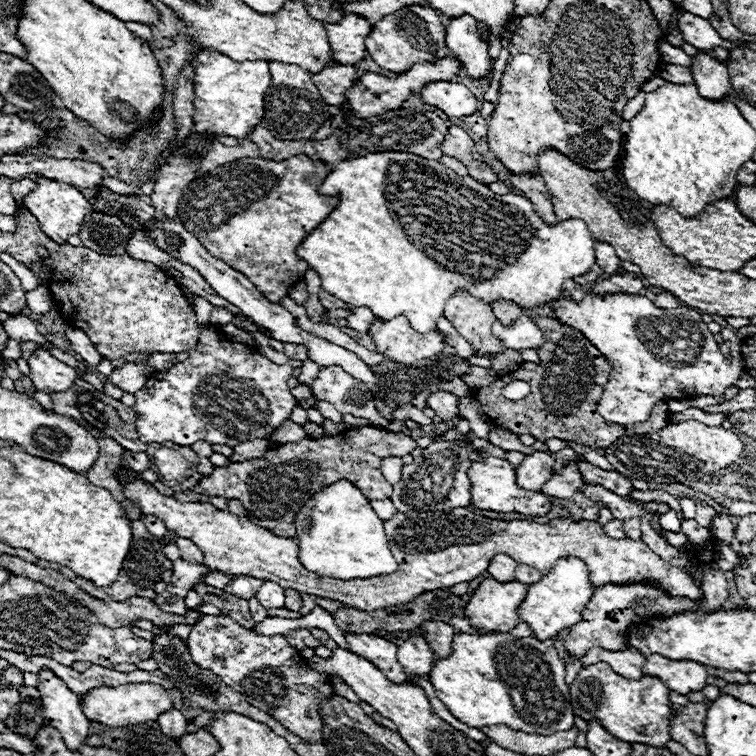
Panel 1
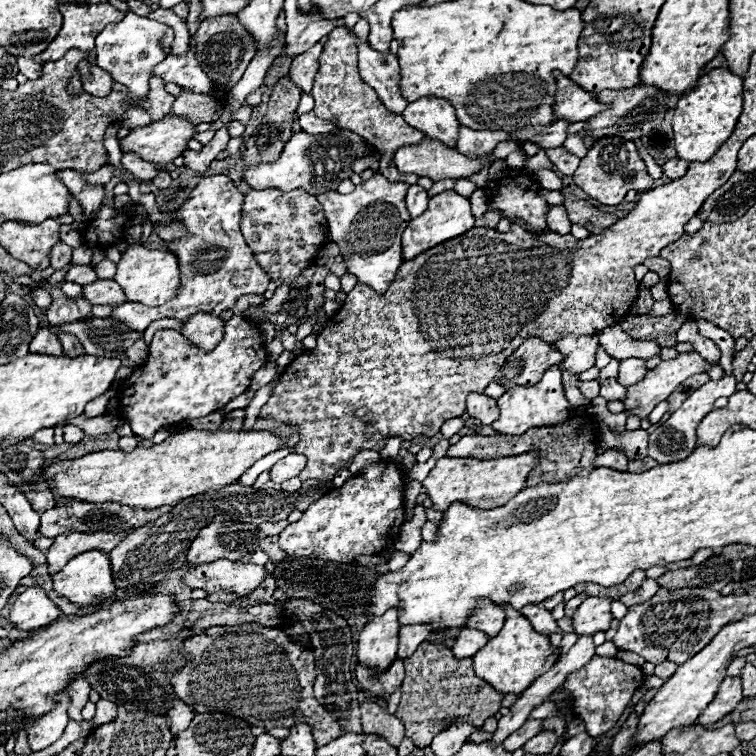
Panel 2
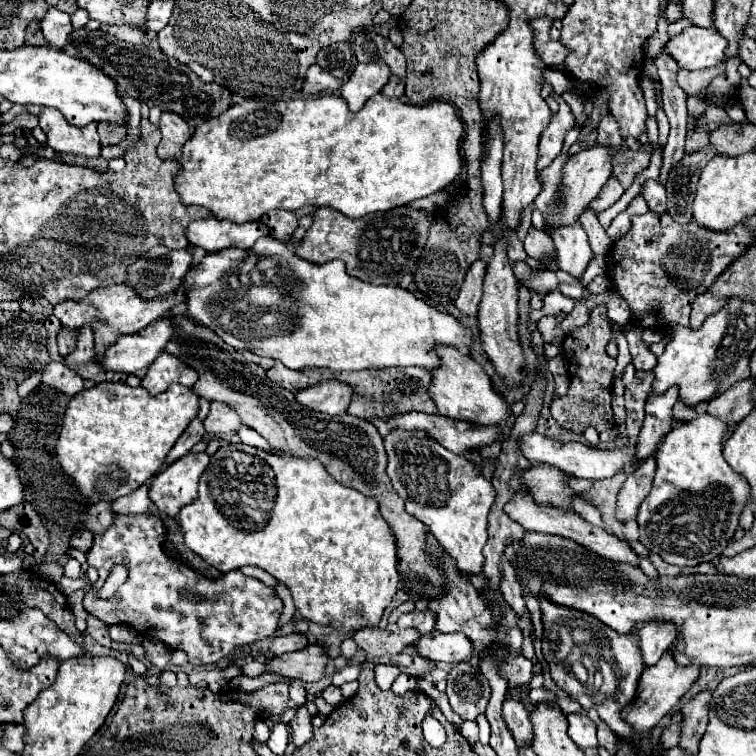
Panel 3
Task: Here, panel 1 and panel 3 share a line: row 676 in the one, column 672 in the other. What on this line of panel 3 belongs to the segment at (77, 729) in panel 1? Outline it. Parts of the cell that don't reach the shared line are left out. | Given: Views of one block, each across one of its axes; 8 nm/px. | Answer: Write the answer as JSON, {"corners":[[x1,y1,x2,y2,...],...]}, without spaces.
{"corners":[[688,26,688,28,684,28,682,34,678,34,666,42,666,52,684,70,706,70,706,68,712,68,712,66,718,66,720,62,724,62,726,46,728,46,728,42,724,38,720,38,720,34,714,28]]}

